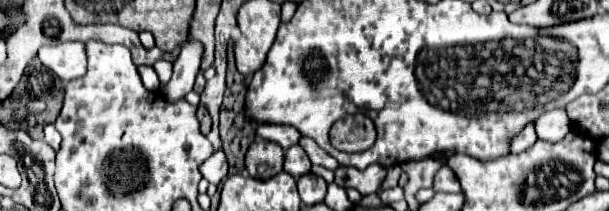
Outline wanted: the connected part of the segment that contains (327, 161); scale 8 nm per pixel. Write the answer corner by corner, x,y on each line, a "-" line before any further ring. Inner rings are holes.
303,137
299,145
305,149
305,153
309,155
309,159
311,159
313,165
323,165
323,167
327,167
327,169
331,169
331,171
335,171
335,169
339,167
339,163
337,163
327,151
323,151
313,139

